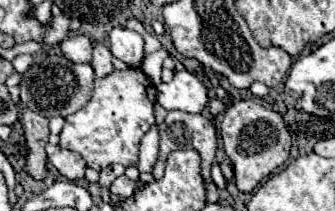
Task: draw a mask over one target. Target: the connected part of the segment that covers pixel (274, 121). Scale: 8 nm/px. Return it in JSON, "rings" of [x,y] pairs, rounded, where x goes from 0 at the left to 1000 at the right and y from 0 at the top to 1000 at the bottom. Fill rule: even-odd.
{"rings":[[[713,474],[678,502],[660,578],[660,654],[701,815],[701,872],[731,919],[755,910],[815,806],[845,787],[845,768],[863,749],[869,645],[845,588],[845,559],[755,474]]]}

